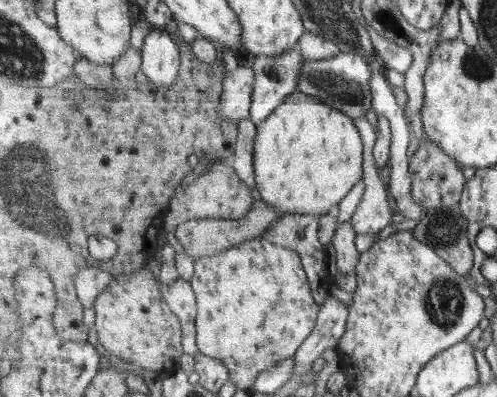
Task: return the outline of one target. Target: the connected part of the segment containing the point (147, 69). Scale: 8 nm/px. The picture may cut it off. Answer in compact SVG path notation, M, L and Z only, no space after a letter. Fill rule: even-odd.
M151 28L142 46L141 71L157 87L171 87L179 78L181 51L179 41L164 29Z

